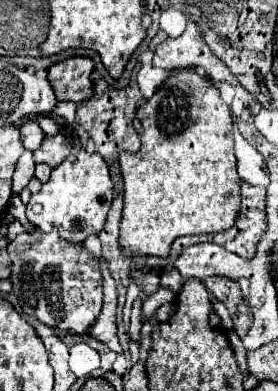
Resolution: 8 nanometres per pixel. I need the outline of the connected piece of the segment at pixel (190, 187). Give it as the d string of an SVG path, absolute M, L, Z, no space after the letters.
M182 68L176 70L158 90L156 94L138 108L136 112L136 120L134 120L134 128L140 134L142 140L142 148L138 154L128 154L122 152L120 154L120 172L122 172L122 180L124 180L124 210L122 210L122 222L120 222L120 248L124 258L134 258L134 256L160 256L160 258L168 258L170 254L170 246L176 238L184 236L184 234L204 234L204 232L222 232L228 230L238 214L240 214L240 176L236 172L236 156L234 156L234 138L232 138L232 112L230 108L222 102L218 90L200 74L196 74L192 68Z

